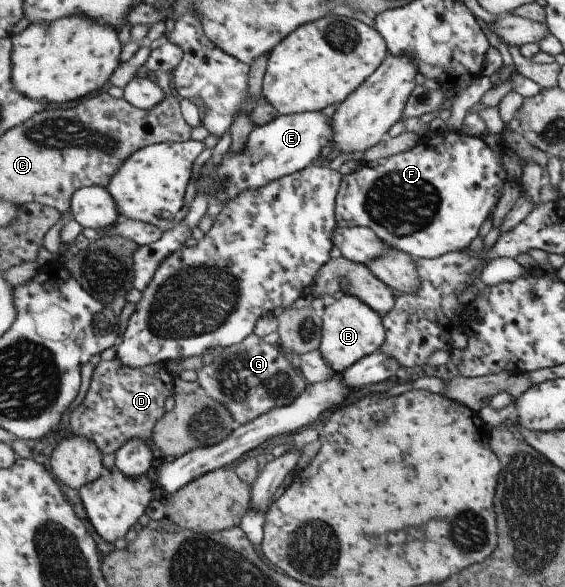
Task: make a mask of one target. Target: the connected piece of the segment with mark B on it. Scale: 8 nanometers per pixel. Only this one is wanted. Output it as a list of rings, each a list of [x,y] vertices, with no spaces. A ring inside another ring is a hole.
[[[341,295],[323,311],[323,338],[320,351],[335,372],[343,374],[362,358],[381,350],[386,343],[386,325],[374,308],[364,303],[358,296]]]

